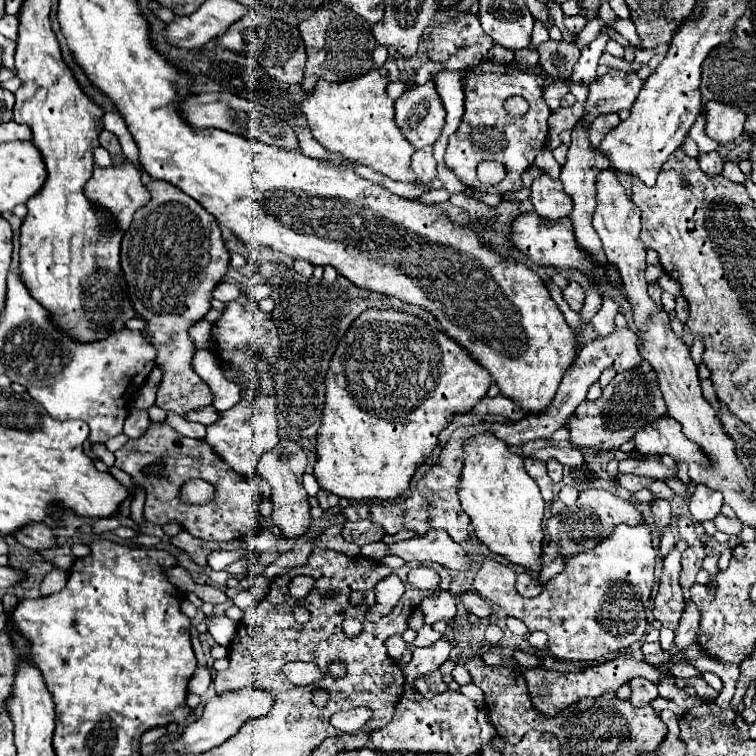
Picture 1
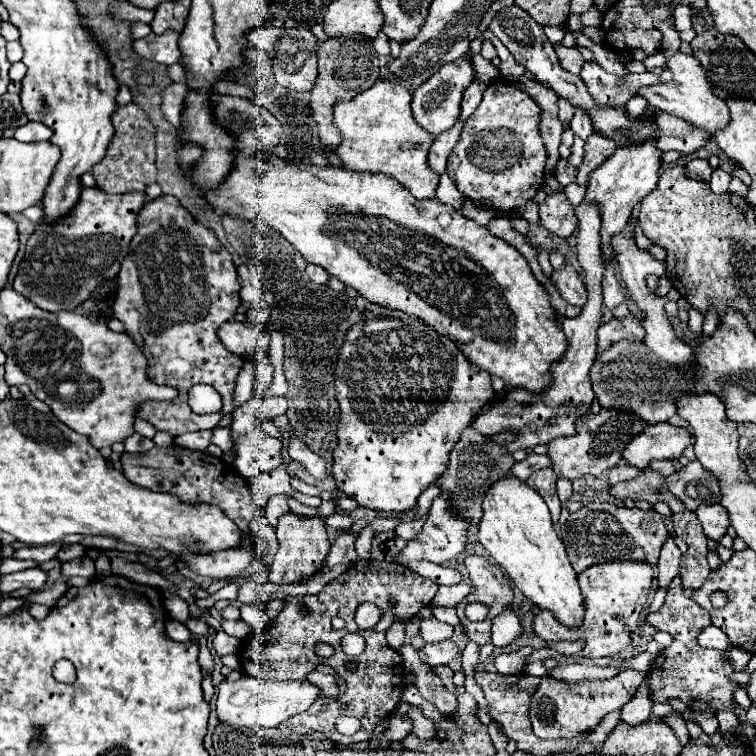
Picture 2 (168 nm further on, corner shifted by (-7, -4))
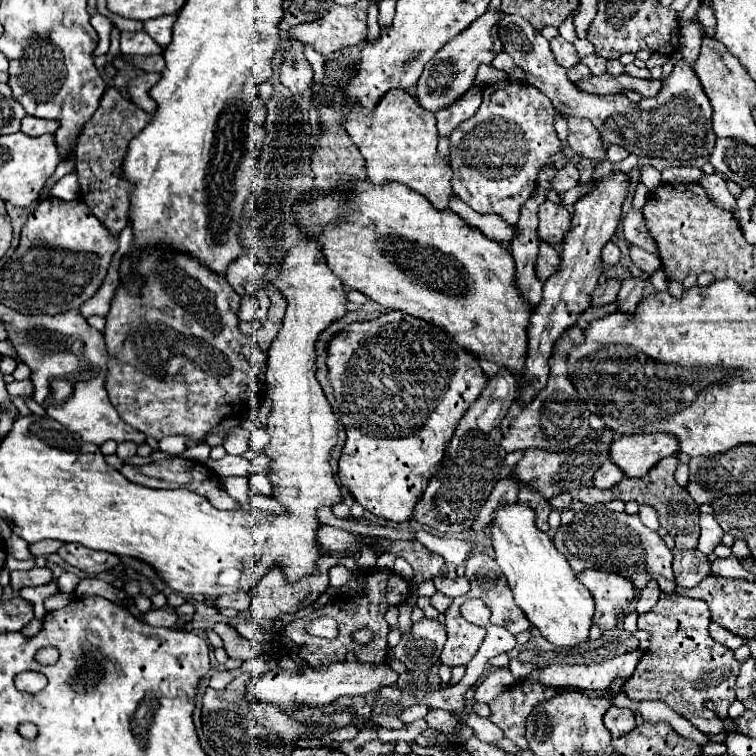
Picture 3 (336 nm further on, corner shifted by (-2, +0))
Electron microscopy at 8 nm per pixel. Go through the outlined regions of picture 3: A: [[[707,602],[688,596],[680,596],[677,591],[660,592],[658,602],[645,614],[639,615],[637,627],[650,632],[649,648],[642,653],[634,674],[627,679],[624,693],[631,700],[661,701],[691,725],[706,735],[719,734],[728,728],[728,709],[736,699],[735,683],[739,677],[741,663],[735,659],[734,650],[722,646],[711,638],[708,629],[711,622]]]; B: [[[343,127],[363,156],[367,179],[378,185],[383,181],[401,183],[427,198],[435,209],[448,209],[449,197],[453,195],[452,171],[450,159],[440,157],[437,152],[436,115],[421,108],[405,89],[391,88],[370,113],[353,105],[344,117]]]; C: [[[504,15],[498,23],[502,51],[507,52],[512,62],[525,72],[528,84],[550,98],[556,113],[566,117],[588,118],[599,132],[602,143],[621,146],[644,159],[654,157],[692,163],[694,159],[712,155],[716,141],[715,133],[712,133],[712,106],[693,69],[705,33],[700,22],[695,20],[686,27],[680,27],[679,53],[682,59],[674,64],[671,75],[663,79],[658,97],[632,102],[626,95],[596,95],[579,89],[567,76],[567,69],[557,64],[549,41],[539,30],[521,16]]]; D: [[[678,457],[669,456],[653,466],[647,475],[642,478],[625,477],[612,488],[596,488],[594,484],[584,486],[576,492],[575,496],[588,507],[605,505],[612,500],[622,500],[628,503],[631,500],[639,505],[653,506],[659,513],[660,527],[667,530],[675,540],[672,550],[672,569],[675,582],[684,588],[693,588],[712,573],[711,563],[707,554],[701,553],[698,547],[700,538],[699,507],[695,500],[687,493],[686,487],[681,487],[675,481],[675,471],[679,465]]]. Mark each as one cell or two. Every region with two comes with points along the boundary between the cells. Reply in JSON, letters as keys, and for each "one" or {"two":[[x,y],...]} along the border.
{"A":"one","B":"one","C":"one","D":"one"}

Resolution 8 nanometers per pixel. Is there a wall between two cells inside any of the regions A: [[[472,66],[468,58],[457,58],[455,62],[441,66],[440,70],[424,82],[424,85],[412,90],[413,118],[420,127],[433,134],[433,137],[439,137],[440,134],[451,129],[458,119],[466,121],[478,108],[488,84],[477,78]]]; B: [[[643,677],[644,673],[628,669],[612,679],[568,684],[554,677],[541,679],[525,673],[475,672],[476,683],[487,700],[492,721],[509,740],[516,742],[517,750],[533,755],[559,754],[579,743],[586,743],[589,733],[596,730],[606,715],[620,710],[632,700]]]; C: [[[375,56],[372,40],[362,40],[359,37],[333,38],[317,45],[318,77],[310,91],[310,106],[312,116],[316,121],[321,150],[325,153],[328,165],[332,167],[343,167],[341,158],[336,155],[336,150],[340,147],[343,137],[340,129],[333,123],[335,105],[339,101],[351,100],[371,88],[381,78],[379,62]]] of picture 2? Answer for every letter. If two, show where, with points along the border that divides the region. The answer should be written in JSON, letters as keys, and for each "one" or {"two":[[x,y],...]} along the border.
{"A":{"two":[[476,76],[462,93],[459,118]]},"B":{"two":[[541,679],[531,695],[528,709],[532,732],[543,739],[587,735]]},"C":"one"}

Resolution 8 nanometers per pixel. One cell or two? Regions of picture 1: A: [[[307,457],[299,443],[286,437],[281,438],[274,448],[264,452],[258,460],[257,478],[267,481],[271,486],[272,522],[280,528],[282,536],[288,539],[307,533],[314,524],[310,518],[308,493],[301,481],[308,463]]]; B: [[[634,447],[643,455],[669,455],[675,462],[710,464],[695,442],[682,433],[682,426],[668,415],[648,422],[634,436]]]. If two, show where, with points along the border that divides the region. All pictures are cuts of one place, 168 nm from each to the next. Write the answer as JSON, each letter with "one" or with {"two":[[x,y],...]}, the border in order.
{"A":"one","B":"one"}

